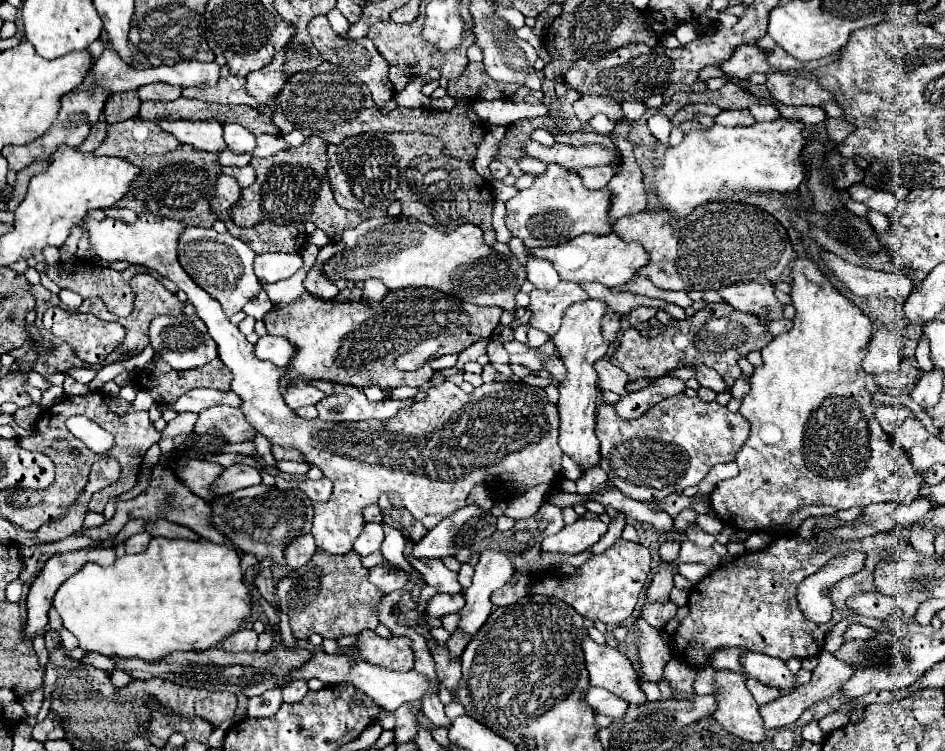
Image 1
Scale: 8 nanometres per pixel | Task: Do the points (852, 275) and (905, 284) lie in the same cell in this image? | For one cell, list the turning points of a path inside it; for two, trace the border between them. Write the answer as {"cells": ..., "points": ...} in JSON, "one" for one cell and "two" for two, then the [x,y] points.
{"cells":"one","points":[[871,286]]}

